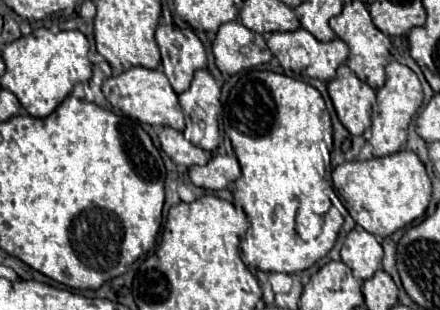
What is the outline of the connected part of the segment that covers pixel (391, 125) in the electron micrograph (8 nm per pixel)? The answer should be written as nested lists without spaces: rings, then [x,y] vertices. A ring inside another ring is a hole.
[[[390,62],[386,66],[386,84],[384,88],[377,91],[378,113],[374,113],[372,118],[372,154],[376,158],[394,154],[402,150],[406,144],[406,134],[408,134],[408,124],[412,122],[412,116],[416,110],[422,106],[422,86],[418,76],[404,64],[400,62]]]

